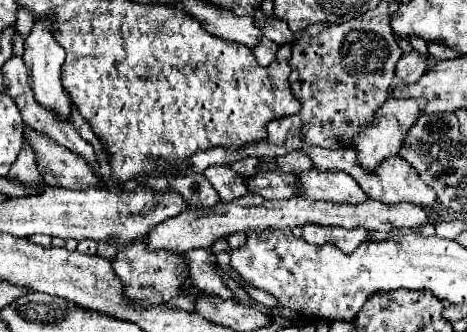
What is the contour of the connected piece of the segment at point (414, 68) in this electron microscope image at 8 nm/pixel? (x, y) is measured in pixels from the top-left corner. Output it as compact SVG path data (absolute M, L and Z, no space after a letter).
M417 51L403 53L403 59L399 59L397 71L395 71L397 77L403 83L415 83L427 71L427 67L429 67L427 57L429 55L423 55L423 53L417 53Z

